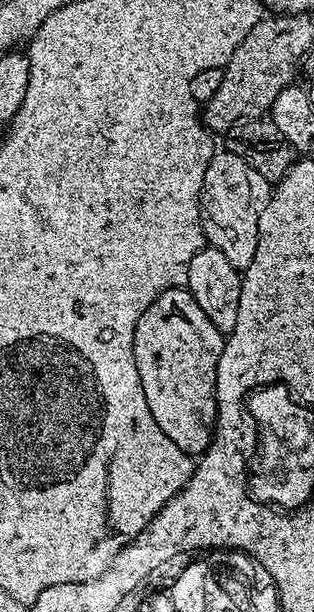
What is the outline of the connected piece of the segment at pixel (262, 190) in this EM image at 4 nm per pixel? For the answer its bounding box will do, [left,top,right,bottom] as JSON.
[199,149,272,272]

